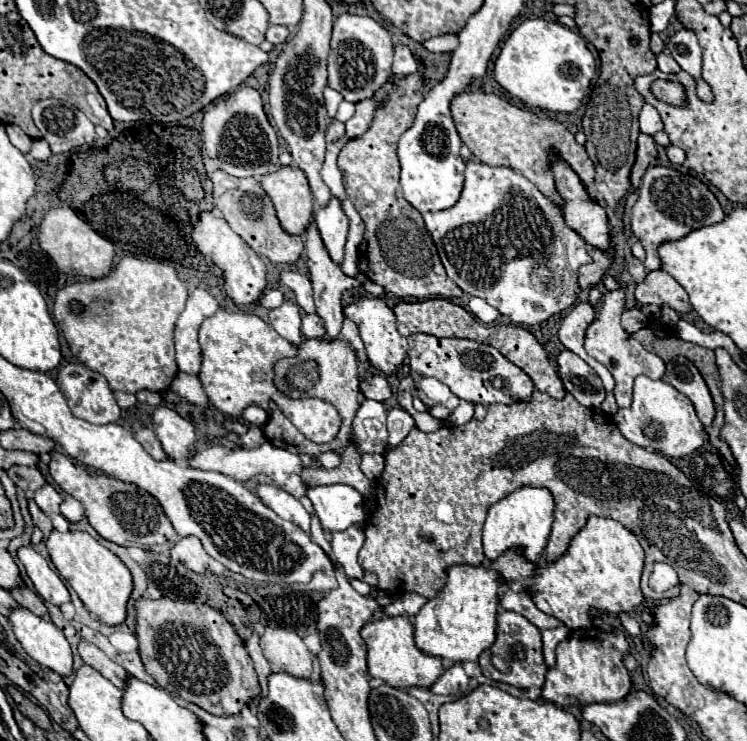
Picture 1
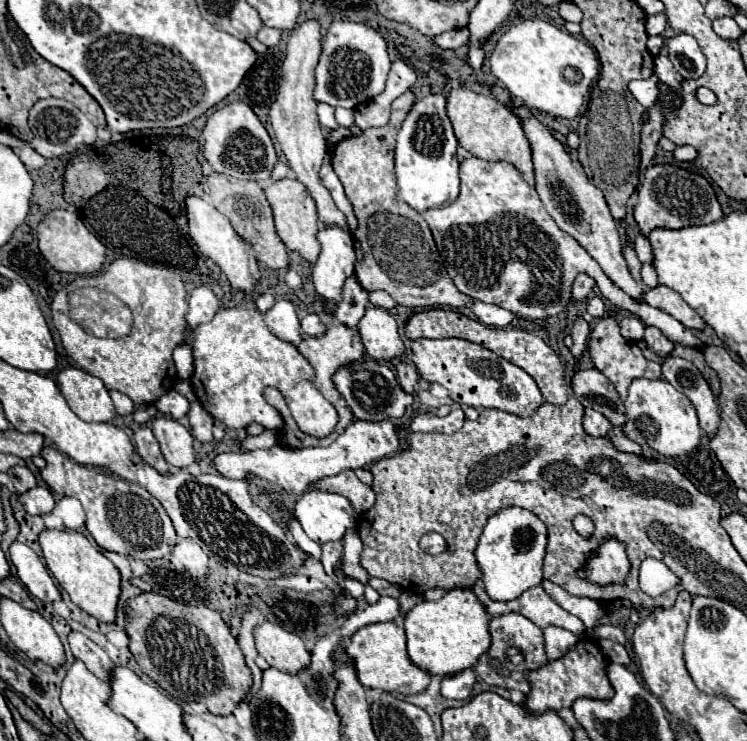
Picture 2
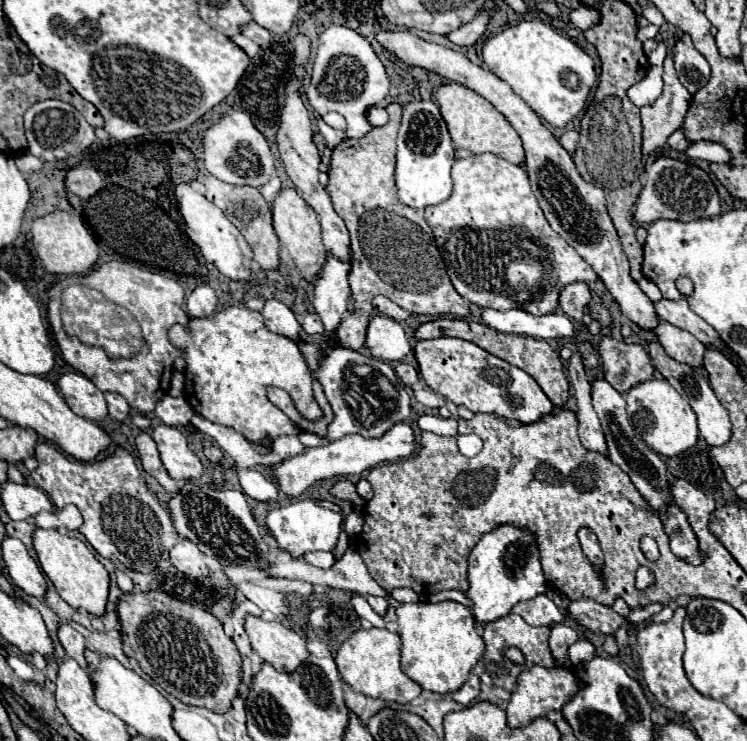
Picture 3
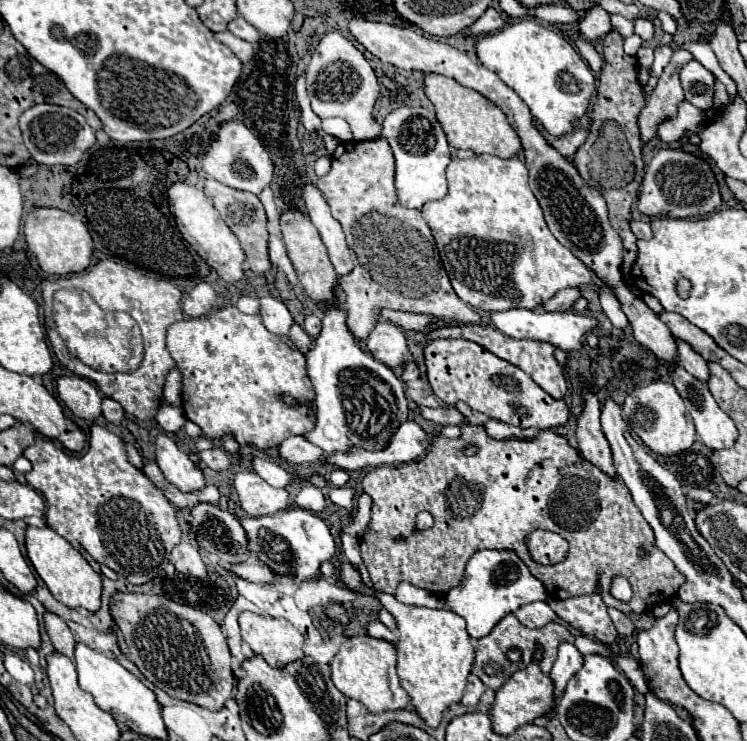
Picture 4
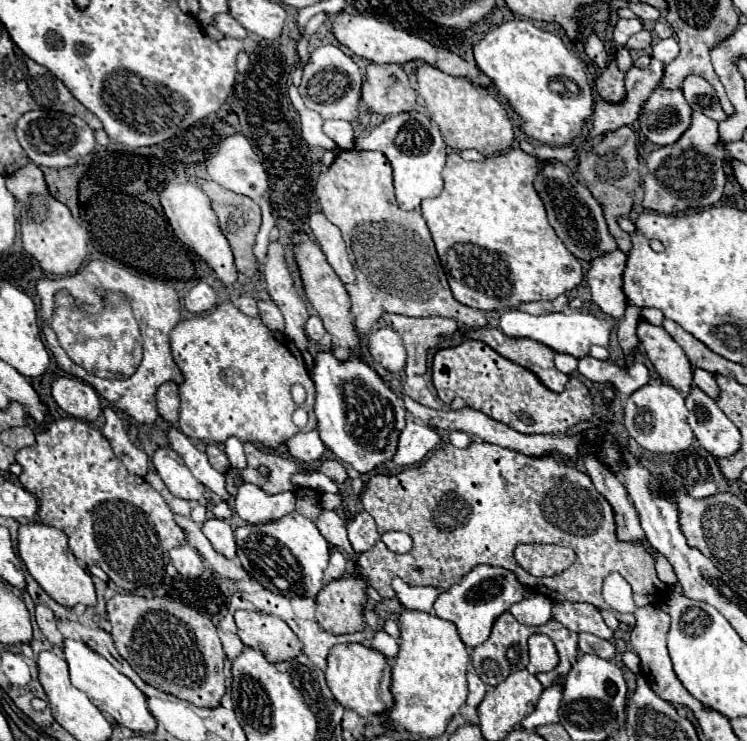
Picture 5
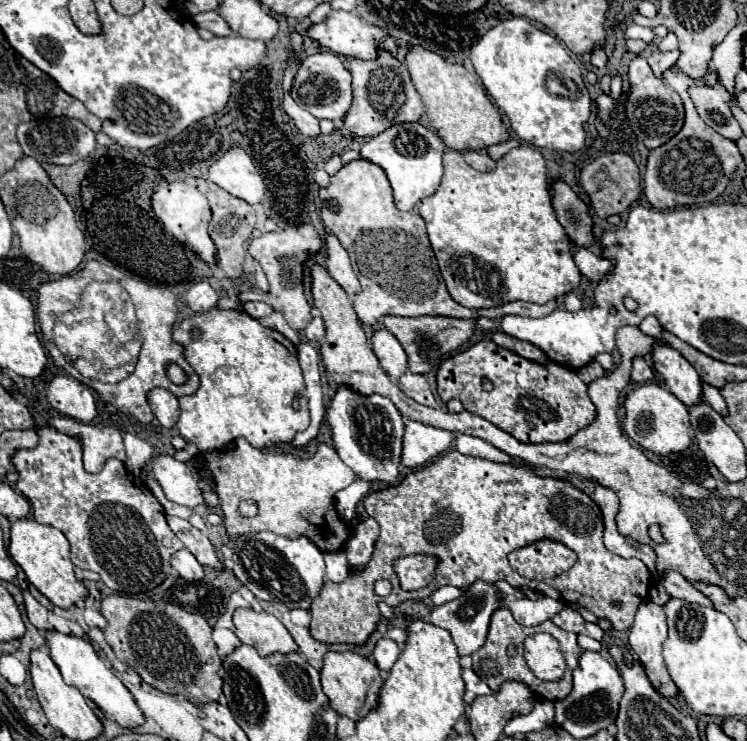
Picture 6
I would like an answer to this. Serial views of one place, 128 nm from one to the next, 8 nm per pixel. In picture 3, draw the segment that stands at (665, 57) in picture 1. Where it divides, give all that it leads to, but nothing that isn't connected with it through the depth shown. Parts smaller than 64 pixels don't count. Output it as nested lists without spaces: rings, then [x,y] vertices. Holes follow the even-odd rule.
[[[672,56],[664,60],[664,92],[662,96],[644,108],[642,114],[642,154],[648,156],[656,148],[664,146],[668,136],[682,126],[692,100],[688,90],[680,84],[672,66]]]

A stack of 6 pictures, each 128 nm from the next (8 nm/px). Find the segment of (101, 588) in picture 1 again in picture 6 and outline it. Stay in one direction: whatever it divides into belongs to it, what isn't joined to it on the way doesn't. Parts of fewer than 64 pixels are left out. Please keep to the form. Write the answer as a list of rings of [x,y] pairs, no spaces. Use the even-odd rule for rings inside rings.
[[[16,520],[12,522],[10,532],[10,554],[12,560],[26,572],[30,584],[34,584],[54,606],[70,608],[80,600],[88,598],[88,588],[74,574],[74,564],[70,560],[68,538],[54,526],[44,526],[34,520]]]

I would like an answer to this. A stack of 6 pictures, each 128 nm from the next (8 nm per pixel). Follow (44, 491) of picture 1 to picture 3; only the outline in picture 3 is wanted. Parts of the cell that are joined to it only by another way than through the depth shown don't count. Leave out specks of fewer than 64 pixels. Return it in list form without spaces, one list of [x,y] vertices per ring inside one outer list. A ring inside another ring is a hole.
[[[8,482],[4,486],[2,504],[12,520],[26,520],[30,516],[36,516],[42,510],[48,510],[48,512],[54,510],[44,490],[28,484],[14,484],[14,482]]]

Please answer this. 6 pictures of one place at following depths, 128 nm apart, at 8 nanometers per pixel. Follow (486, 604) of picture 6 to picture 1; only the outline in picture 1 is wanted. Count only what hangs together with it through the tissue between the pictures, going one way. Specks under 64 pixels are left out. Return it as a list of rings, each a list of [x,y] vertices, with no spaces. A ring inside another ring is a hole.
[[[532,486],[518,488],[516,492],[508,494],[500,502],[496,502],[488,510],[488,518],[484,522],[484,538],[482,540],[484,540],[486,558],[496,560],[508,548],[518,546],[518,548],[522,548],[520,552],[528,560],[538,562],[538,558],[548,542],[548,536],[550,536],[554,508],[556,508],[556,502],[554,502],[552,492],[548,492],[548,488],[532,488]]]

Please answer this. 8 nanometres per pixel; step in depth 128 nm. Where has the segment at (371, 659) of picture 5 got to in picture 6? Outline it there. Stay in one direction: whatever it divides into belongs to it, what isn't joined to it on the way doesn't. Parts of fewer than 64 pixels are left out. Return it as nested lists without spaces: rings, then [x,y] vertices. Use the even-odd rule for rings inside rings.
[[[328,652],[324,656],[324,668],[320,670],[322,676],[322,690],[330,700],[330,706],[340,714],[348,716],[352,720],[360,720],[358,712],[368,704],[370,708],[378,706],[378,694],[384,684],[384,678],[380,674],[380,668],[376,668],[376,662],[360,656],[356,652]]]

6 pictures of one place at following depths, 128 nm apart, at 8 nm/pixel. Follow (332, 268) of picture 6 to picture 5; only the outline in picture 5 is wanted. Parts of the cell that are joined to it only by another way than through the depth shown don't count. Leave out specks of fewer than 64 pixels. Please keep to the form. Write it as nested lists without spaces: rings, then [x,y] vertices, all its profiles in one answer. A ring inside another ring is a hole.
[[[314,212],[310,216],[310,228],[312,228],[318,244],[322,246],[322,252],[326,254],[330,266],[334,268],[334,272],[340,276],[342,282],[352,284],[356,280],[354,266],[348,258],[348,250],[340,236],[340,230],[330,220],[326,220],[326,216],[322,212]]]

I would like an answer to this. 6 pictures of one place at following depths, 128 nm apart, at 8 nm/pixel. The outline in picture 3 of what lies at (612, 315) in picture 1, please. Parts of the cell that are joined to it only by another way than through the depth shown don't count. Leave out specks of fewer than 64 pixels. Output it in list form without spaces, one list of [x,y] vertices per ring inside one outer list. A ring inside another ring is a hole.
[[[602,336],[598,352],[606,382],[610,382],[620,394],[626,394],[632,386],[654,376],[652,360],[640,344],[626,344],[624,340]]]

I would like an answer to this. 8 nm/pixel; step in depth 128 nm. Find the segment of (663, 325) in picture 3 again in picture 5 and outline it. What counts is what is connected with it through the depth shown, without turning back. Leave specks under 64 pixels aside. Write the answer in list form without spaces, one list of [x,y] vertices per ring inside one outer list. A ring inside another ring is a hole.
[[[694,368],[694,384],[704,390],[710,398],[718,398],[718,386],[716,386],[716,380],[710,372],[704,372],[702,368]]]

